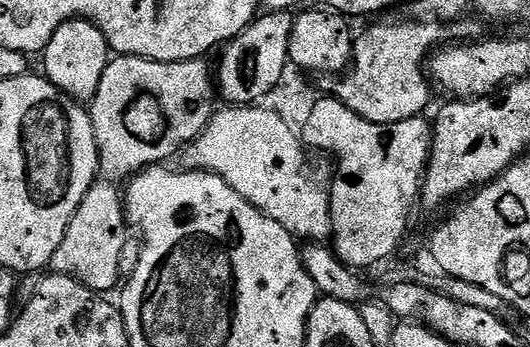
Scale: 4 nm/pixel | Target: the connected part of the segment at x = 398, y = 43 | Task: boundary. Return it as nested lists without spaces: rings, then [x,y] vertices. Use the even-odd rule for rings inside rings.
[[[391,23],[388,27],[375,27],[353,43],[353,66],[349,73],[338,80],[333,91],[334,98],[344,103],[353,113],[357,113],[365,121],[373,121],[381,125],[393,125],[397,121],[418,119],[423,110],[431,103],[433,88],[425,74],[425,64],[429,56],[444,42],[448,28],[442,23]]]

